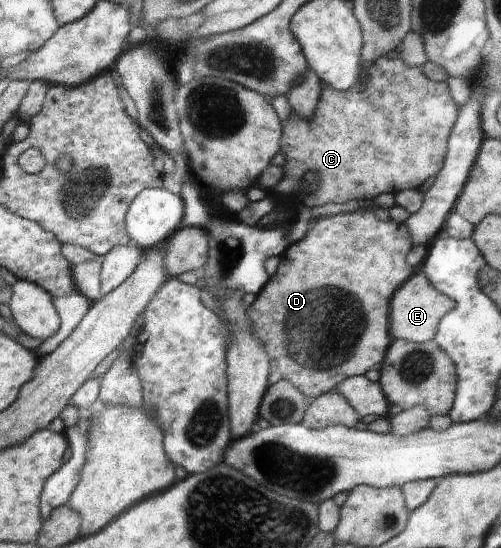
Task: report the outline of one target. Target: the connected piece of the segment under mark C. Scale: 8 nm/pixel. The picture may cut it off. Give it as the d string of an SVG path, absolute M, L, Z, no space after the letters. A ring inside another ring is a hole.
M384 56L368 70L368 80L362 90L359 84L348 91L339 91L332 89L332 85L320 83L320 97L312 115L300 117L300 113L292 111L284 121L283 148L280 149L285 155L284 177L274 187L274 194L288 197L298 189L305 189L299 200L310 208L326 203L346 203L350 199L374 199L380 193L418 190L424 179L442 169L448 137L458 115L447 81L435 82L427 77L422 66L407 65L401 57L390 59ZM309 173L316 175L312 189L308 189Z

